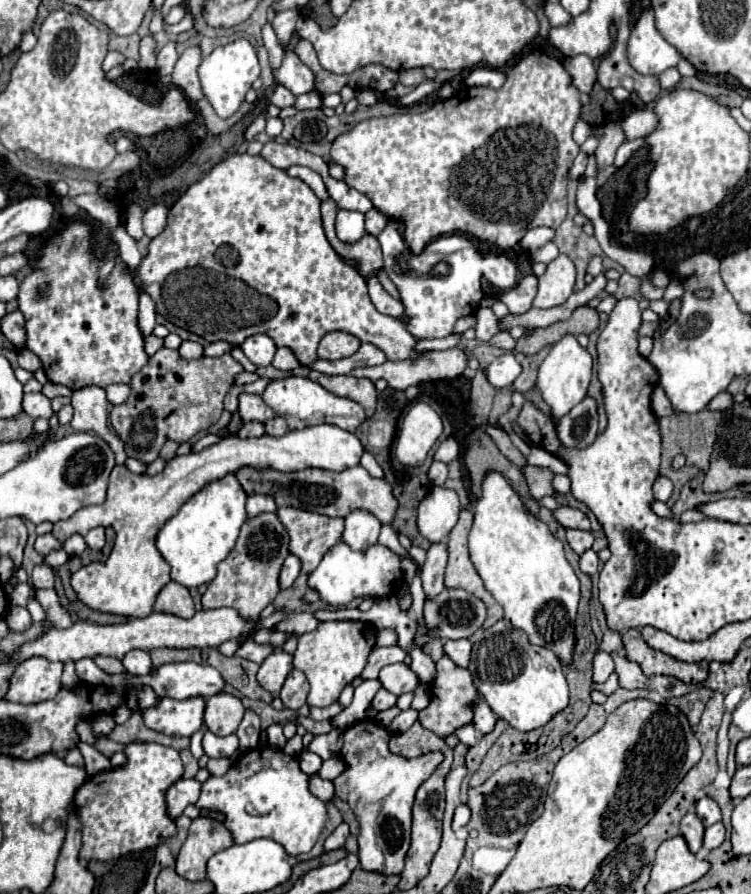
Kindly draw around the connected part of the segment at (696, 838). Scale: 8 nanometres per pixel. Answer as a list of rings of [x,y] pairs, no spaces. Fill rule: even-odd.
[[[689,811],[681,819],[681,835],[685,837],[685,841],[693,853],[697,853],[703,847],[703,833],[705,833],[705,827],[703,827],[701,819],[697,817],[695,811]]]

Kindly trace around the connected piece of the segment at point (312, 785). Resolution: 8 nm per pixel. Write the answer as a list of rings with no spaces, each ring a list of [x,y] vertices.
[[[313,775],[313,777],[309,779],[309,791],[311,791],[315,797],[319,797],[321,801],[331,801],[331,799],[333,799],[333,783],[321,779],[319,775]]]

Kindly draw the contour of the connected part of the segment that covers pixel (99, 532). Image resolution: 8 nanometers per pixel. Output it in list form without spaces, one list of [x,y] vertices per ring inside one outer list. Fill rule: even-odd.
[[[95,527],[84,536],[84,539],[91,549],[101,549],[105,545],[105,529],[103,527]]]

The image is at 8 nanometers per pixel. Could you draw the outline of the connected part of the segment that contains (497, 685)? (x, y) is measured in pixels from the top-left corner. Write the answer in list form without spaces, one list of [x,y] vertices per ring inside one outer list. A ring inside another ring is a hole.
[[[507,619],[497,623],[495,629],[485,631],[481,641],[473,643],[469,671],[493,713],[519,731],[537,729],[559,713],[559,709],[567,707],[569,687],[557,655],[547,647],[529,643],[527,635],[511,627]]]

